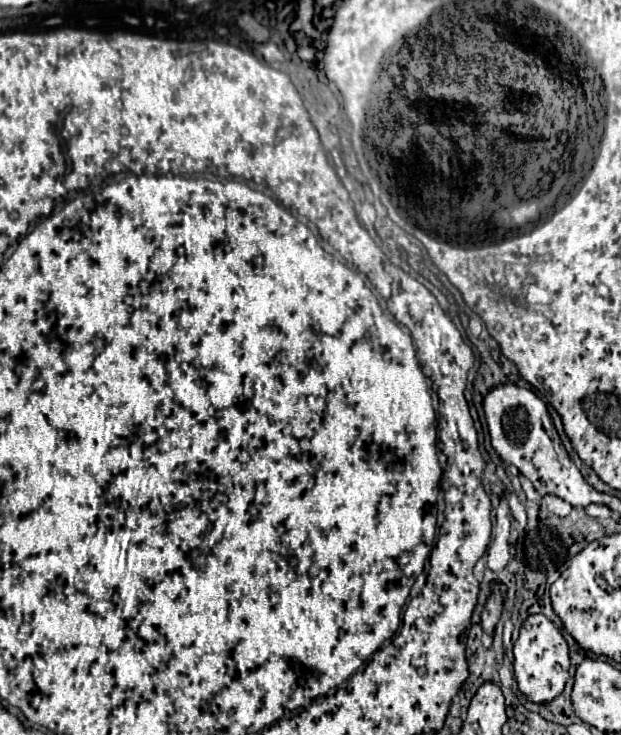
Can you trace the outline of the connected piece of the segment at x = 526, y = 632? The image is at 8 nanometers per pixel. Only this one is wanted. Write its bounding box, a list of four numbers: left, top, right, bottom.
[514,614,570,704]

